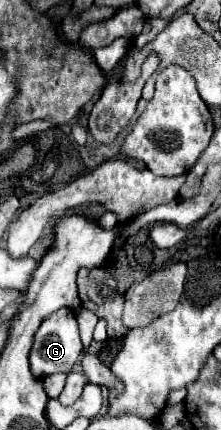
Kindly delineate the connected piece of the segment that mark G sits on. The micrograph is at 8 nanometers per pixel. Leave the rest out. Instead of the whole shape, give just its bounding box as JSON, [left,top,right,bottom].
[30,309,82,379]

